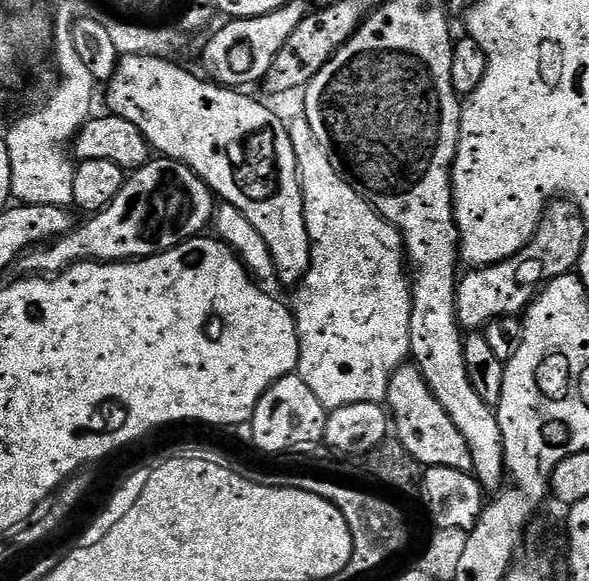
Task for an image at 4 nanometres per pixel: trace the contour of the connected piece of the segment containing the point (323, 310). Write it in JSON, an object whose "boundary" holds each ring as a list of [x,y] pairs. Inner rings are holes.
{"boundary":[[[299,117],[295,124],[290,124],[289,130],[299,166],[299,182],[303,185],[303,212],[311,242],[311,268],[293,291],[293,314],[299,334],[297,374],[309,389],[313,389],[313,393],[317,393],[317,401],[321,401],[325,408],[358,403],[382,404],[387,398],[391,374],[404,366],[411,354],[411,279],[405,262],[403,237],[392,223],[385,222],[372,211],[371,206],[335,170],[321,145],[317,145],[306,118]],[[315,219],[323,219],[319,231]]]}

